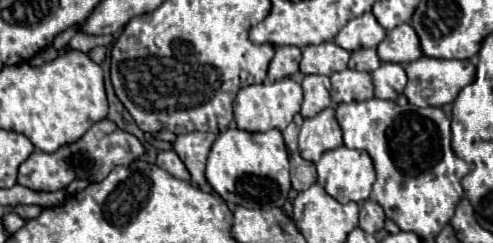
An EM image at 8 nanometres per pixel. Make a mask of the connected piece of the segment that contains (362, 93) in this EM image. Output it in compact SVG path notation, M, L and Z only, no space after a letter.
M342 70L334 72L330 76L332 88L332 100L336 104L340 102L362 102L374 98L374 88L372 88L372 78L368 72L358 72L358 70Z

